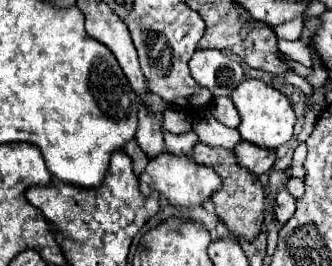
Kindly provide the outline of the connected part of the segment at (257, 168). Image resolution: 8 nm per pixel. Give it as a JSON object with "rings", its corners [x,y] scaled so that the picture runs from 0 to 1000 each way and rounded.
{"rings":[[[726,526],[708,556],[702,556],[702,579],[714,594],[714,617],[726,617],[732,632],[756,639],[762,654],[798,654],[810,647],[810,632],[828,617],[828,564],[798,564],[798,556],[780,556],[756,534],[738,534]]]}

